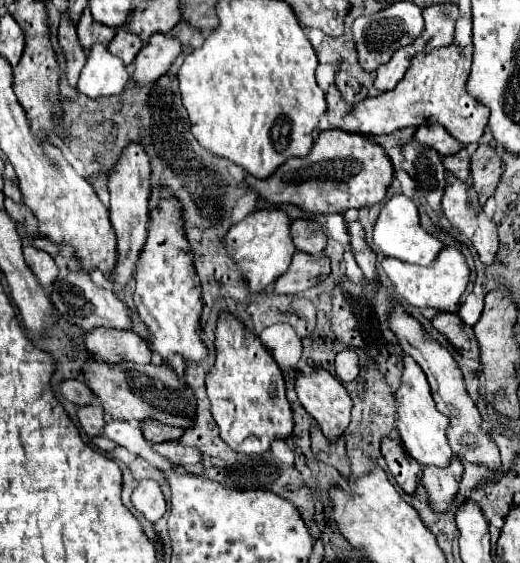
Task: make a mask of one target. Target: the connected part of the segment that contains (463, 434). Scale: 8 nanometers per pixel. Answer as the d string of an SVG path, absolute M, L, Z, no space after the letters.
M394 302L390 306L390 330L398 336L398 342L404 350L404 354L410 354L424 370L424 374L430 382L430 388L432 388L432 398L436 402L436 408L450 420L450 428L448 428L446 436L448 436L448 444L456 452L456 456L460 456L468 462L474 462L474 464L486 464L490 468L498 468L500 466L498 446L492 440L490 432L484 432L480 426L482 424L480 412L466 392L462 370L458 368L452 354L446 348L442 348L436 340L430 340L424 326L420 324L420 320L410 316L400 302Z

